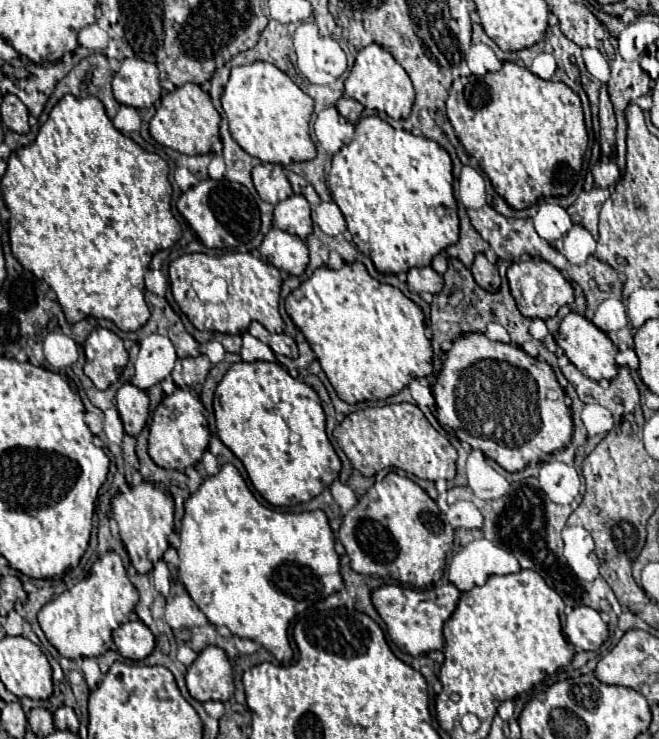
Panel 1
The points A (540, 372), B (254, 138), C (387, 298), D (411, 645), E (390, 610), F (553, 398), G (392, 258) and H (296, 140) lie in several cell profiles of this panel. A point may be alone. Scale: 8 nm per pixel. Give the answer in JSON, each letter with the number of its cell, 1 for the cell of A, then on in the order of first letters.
{"A":1,"B":2,"C":3,"D":4,"E":4,"F":1,"G":5,"H":2}

